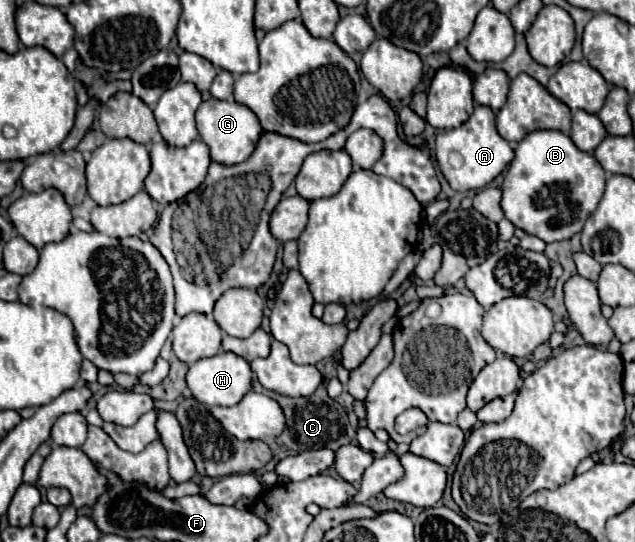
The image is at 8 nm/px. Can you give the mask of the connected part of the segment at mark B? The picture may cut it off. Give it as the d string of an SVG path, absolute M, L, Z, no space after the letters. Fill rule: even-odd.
M536 130L518 144L516 156L508 166L502 184L502 210L516 228L544 242L566 240L578 234L586 218L596 210L604 182L604 168L592 154L582 152L570 136L558 130ZM562 224L576 224L576 228L560 228Z

